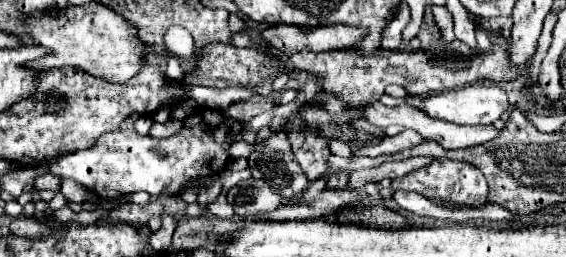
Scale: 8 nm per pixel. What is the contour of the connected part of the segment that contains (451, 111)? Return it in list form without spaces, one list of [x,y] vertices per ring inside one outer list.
[[[472,85],[472,87],[462,87],[462,89],[452,89],[452,91],[430,95],[424,99],[422,109],[432,119],[444,119],[444,121],[458,123],[458,125],[488,125],[488,123],[492,125],[498,119],[502,119],[502,111],[507,102],[507,94],[496,85]]]

